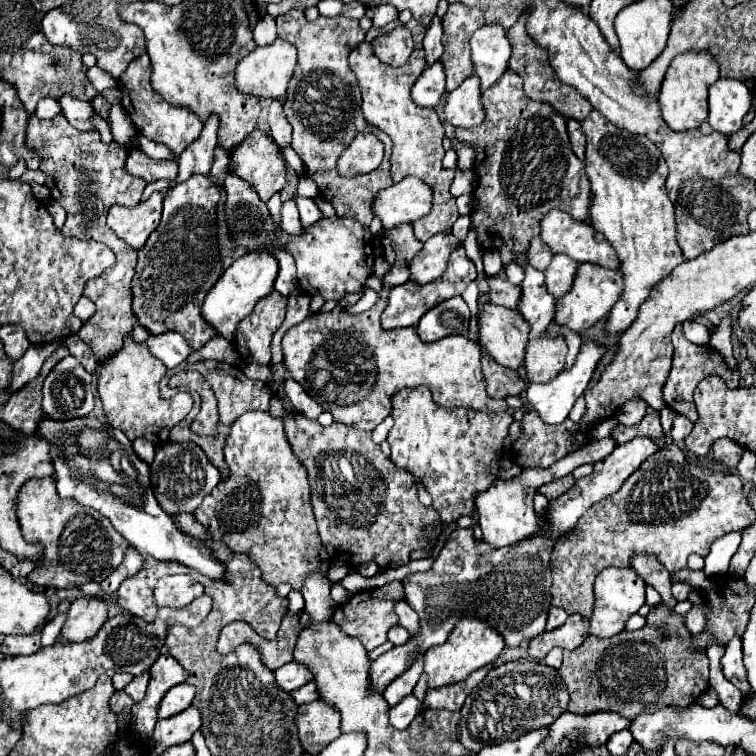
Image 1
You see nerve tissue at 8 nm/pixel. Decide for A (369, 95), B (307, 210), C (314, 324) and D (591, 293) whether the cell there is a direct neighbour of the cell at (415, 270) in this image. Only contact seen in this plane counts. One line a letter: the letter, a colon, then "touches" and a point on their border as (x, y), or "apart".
A: touches (436, 234)
B: apart
C: apart
D: apart

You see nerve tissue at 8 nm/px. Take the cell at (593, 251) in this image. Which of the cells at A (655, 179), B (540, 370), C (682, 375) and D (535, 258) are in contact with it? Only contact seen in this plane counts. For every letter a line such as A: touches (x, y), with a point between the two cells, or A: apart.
A: touches (607, 240)
B: apart
C: apart
D: touches (545, 244)

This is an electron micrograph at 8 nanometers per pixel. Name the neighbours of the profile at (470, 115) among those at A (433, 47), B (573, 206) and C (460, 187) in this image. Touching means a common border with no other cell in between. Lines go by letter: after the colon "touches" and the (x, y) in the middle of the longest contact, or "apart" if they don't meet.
A: apart
B: touches (483, 117)
C: apart

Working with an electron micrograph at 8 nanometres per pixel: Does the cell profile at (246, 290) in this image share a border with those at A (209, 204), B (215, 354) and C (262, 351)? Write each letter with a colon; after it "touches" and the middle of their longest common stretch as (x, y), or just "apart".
A: touches (202, 304)
B: touches (224, 338)
C: touches (248, 314)

